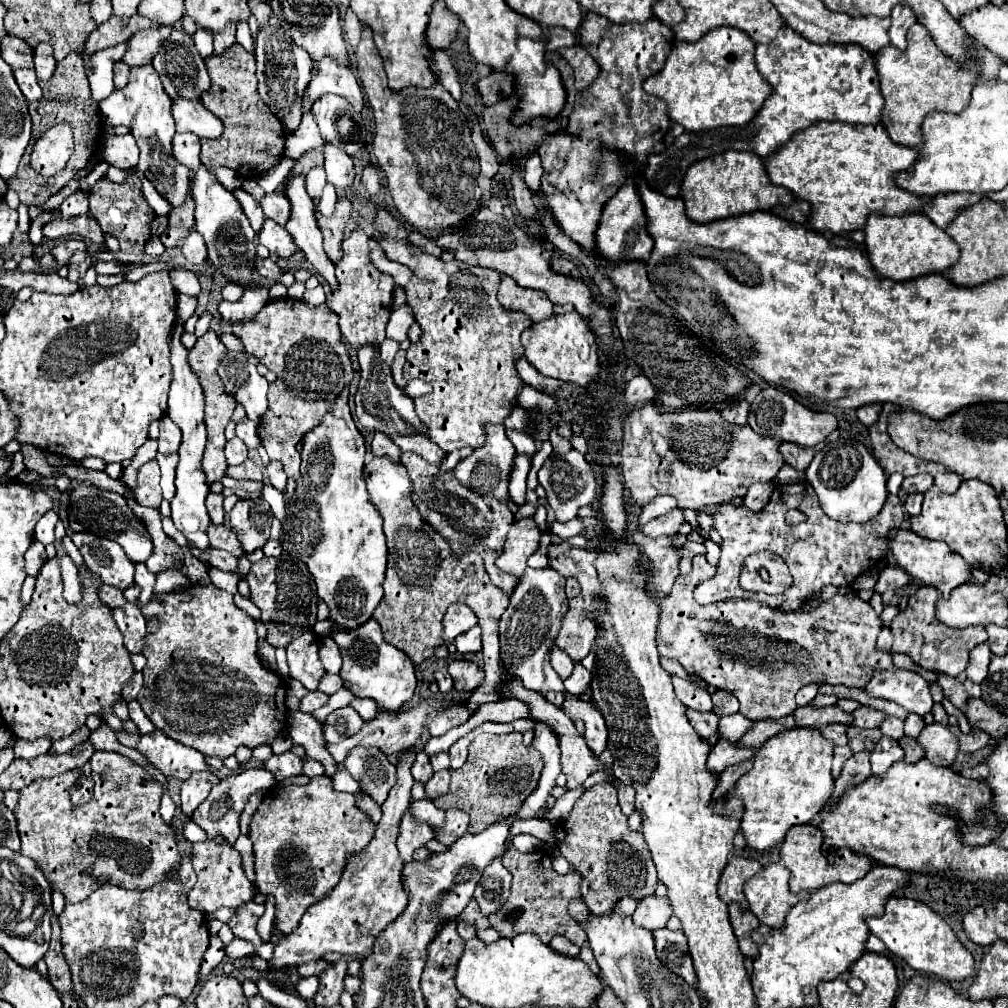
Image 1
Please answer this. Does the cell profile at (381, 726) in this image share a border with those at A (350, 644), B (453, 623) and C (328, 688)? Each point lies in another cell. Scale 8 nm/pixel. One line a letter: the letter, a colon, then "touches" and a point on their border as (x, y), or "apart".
A: touches (390, 711)
B: apart
C: apart

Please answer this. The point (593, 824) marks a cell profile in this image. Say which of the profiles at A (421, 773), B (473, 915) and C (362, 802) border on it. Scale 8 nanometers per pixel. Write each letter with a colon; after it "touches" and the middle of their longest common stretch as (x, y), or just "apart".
A: apart
B: apart
C: apart

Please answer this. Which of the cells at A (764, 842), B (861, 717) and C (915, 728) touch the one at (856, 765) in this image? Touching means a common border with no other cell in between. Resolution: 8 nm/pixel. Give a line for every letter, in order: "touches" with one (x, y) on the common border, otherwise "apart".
A: touches (833, 790)
B: apart
C: apart

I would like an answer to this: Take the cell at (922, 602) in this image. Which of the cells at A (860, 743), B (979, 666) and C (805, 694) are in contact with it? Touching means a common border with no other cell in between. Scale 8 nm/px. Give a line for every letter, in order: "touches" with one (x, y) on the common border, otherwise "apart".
A: apart
B: touches (969, 654)
C: apart

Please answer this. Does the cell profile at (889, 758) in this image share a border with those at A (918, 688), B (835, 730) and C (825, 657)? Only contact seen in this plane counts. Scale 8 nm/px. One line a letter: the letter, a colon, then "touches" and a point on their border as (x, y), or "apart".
A: apart
B: apart
C: apart

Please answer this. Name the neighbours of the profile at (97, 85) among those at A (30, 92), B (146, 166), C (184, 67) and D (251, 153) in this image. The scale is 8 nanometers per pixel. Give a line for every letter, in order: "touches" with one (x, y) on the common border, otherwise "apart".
A: apart
B: touches (107, 96)
C: apart
D: apart

